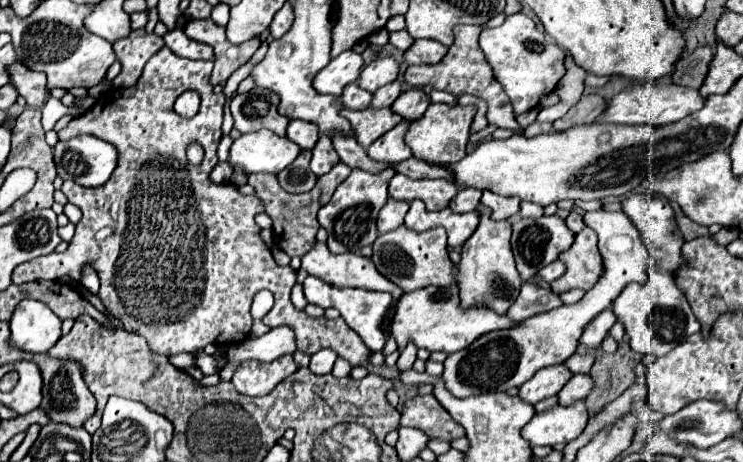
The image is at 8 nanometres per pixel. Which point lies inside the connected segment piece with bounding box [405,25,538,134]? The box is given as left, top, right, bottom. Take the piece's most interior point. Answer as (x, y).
(464, 69)

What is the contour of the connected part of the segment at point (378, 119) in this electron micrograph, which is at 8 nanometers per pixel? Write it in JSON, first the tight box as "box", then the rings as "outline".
{"box":[339,109,403,147],"outline":[[[341,109],[339,111],[341,117],[345,117],[351,123],[351,129],[357,137],[357,143],[361,147],[369,147],[373,141],[377,141],[381,135],[385,135],[387,131],[391,131],[395,125],[399,125],[403,121],[403,117],[399,117],[397,113],[393,113],[391,109],[363,109],[363,111],[349,111],[349,109]]]}

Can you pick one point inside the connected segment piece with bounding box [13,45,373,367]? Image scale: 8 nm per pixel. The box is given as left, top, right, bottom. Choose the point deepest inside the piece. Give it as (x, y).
(180, 259)

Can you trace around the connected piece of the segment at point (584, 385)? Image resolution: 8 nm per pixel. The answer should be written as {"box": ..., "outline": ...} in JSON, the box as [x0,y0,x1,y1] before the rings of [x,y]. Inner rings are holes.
{"box":[557,375,595,405],"outline":[[[573,375],[569,383],[557,393],[561,405],[573,405],[577,401],[585,401],[587,395],[593,391],[595,383],[591,375]]]}

